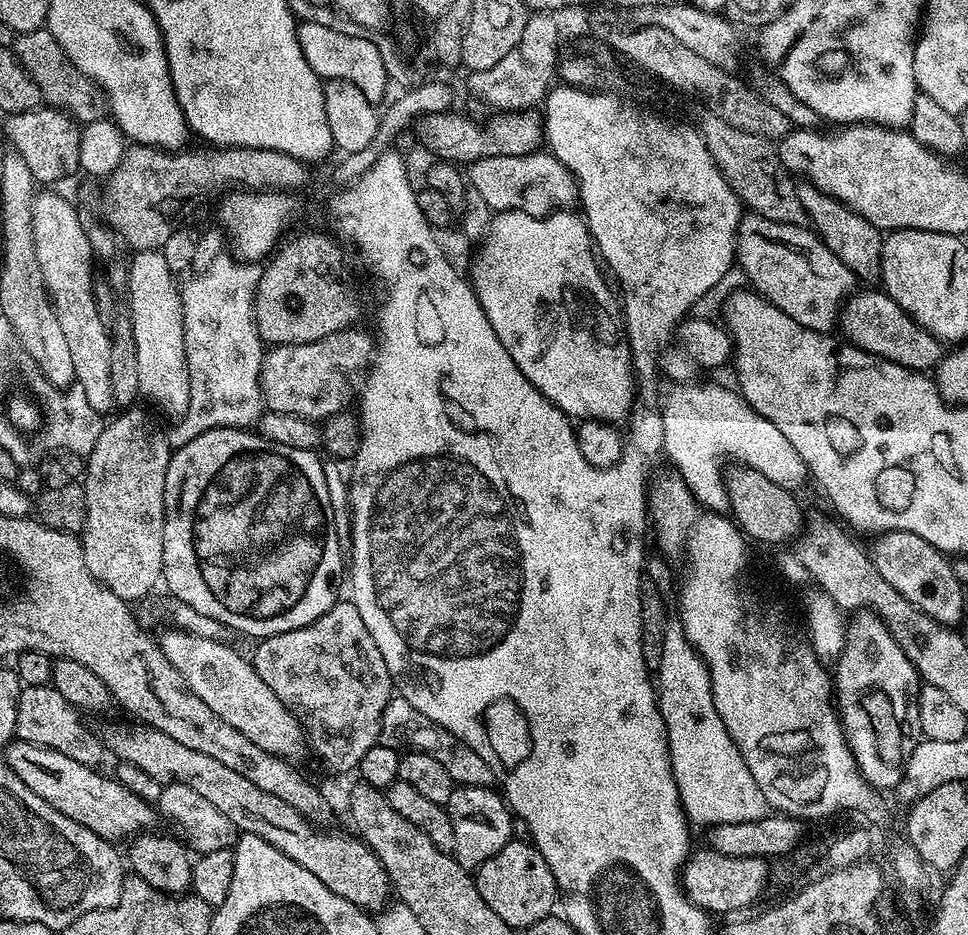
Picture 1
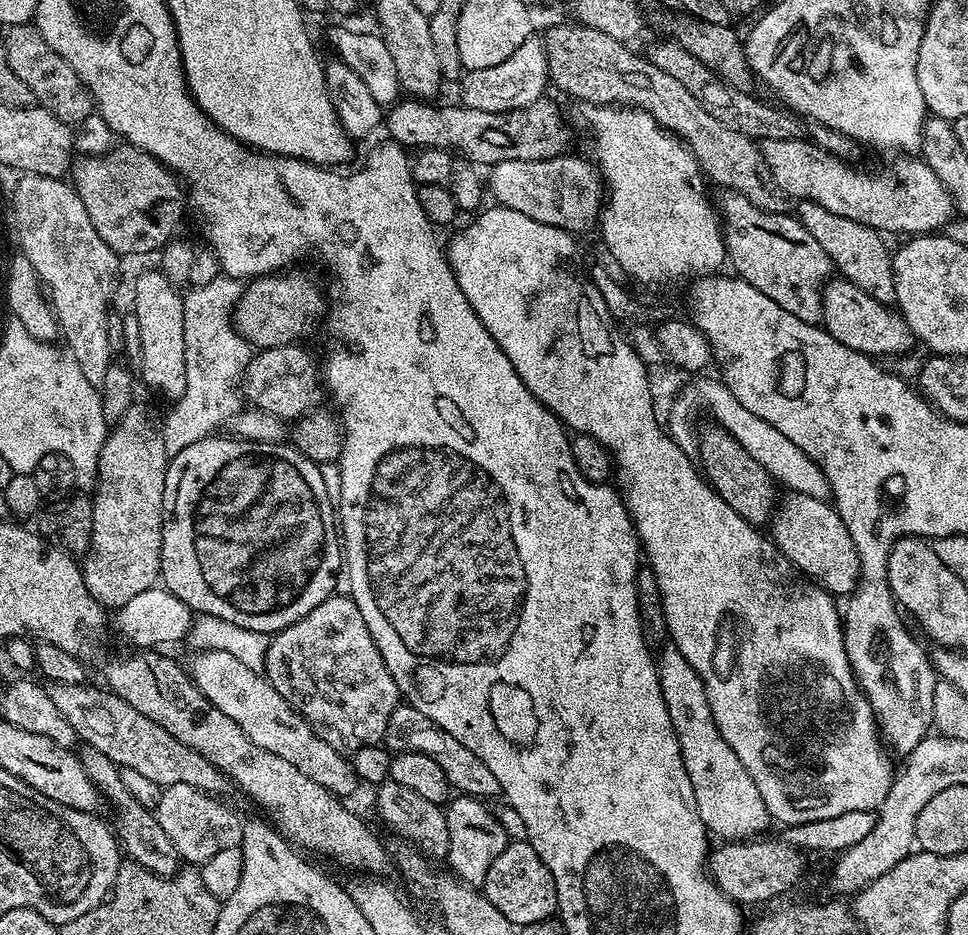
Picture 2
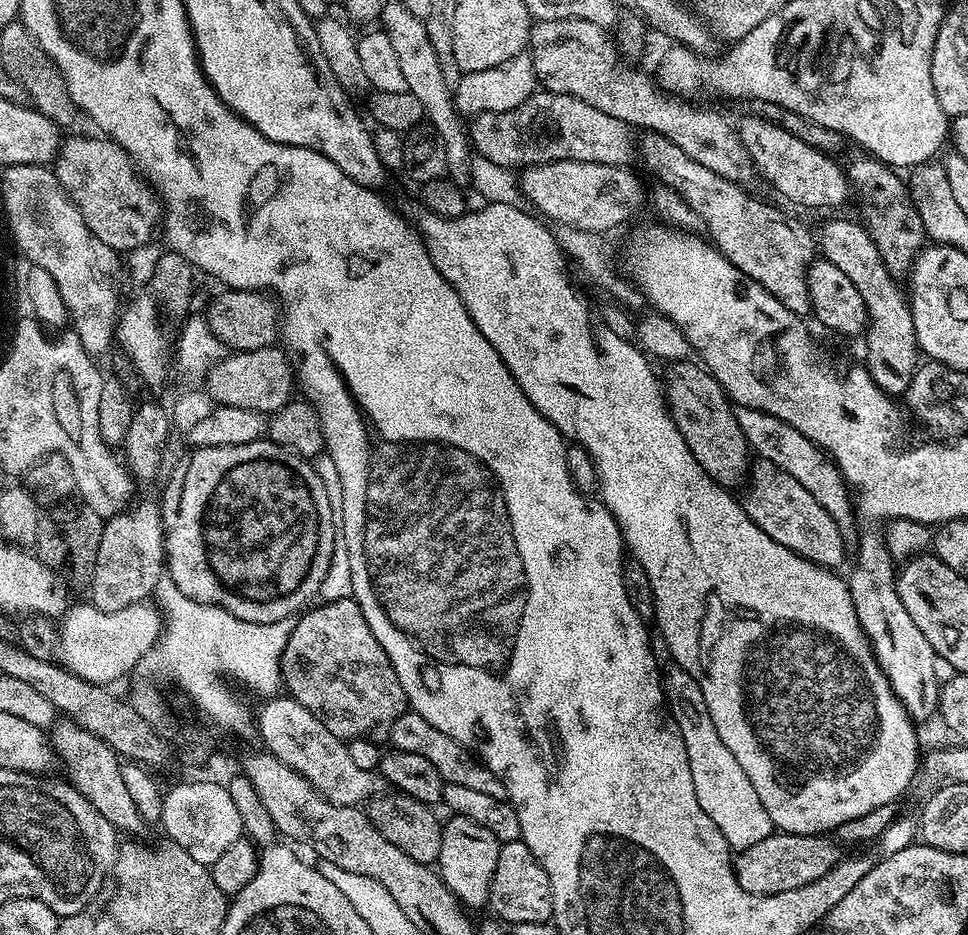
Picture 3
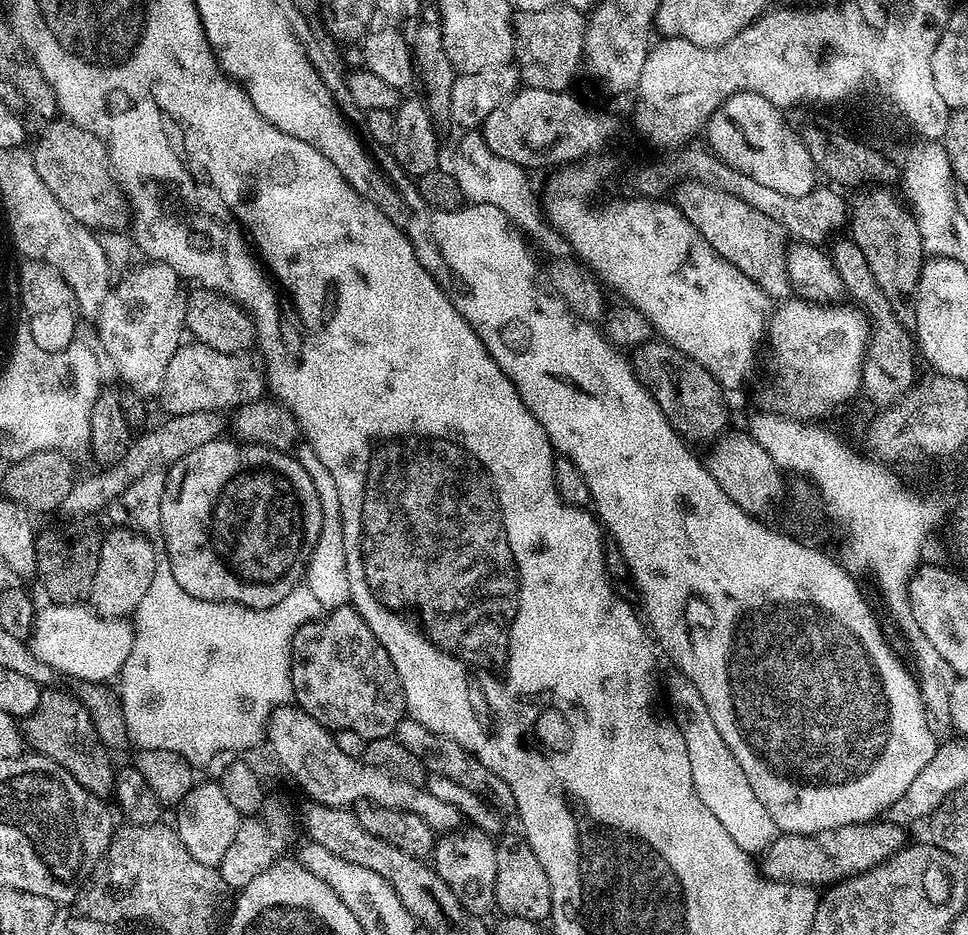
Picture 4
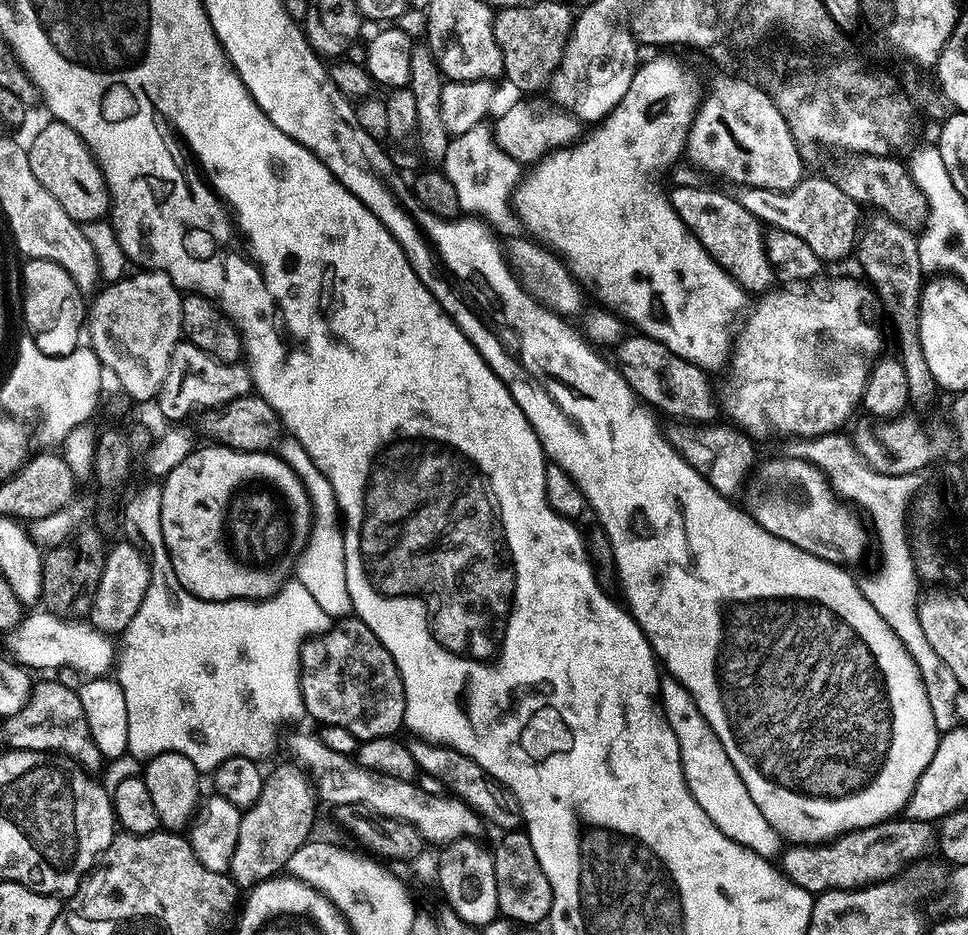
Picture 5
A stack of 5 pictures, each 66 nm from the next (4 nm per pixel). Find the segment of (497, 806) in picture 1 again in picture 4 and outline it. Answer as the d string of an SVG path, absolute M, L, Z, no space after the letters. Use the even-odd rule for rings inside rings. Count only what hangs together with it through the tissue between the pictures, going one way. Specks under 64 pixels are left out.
M461 826L453 832L443 833L434 845L430 857L435 872L454 892L458 902L473 916L483 917L484 912L493 911L496 903L494 878L498 874L497 841L491 835L473 826Z

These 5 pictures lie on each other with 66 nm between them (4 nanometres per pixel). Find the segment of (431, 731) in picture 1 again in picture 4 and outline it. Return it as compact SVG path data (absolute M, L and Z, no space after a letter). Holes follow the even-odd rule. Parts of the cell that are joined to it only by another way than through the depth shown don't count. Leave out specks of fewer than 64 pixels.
M406 718L396 727L394 739L402 746L406 746L406 750L410 750L410 754L414 754L414 758L421 760L428 772L440 774L445 778L450 778L453 782L458 782L460 786L470 790L470 793L476 794L498 813L515 813L514 790L510 790L510 786L506 786L506 782L502 782L502 778L498 778L498 774L494 774L489 768L482 766L482 762L478 762L478 758L474 758L474 754L470 754L465 748L458 746L458 742L428 732L426 726L422 726L417 720L411 718Z

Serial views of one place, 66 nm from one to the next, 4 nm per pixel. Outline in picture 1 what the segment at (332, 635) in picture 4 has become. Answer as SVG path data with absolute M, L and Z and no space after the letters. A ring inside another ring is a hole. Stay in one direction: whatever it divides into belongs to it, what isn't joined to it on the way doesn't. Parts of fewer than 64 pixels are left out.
M337 599L336 604L330 610L326 610L326 614L322 614L322 618L318 618L301 628L286 630L282 634L265 636L257 644L260 645L257 646L256 653L251 653L250 659L252 665L256 667L258 678L262 678L262 682L266 682L266 686L270 686L270 690L274 690L274 694L278 694L281 702L300 720L311 751L313 748L320 755L321 762L326 767L333 768L336 772L348 772L351 768L352 771L359 769L362 762L362 754L366 754L366 750L370 750L379 741L380 727L382 726L382 710L386 710L386 706L392 701L394 685L390 670L382 658L382 650L378 650L378 642L374 642L370 630L366 630L366 622L362 622L362 614L358 614L358 606L354 606L351 599Z

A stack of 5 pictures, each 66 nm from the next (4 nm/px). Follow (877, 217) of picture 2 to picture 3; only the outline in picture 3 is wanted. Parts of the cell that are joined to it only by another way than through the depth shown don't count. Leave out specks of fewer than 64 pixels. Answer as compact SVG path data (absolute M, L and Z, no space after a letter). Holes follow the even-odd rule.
M751 118L738 128L741 143L747 148L752 164L761 177L772 183L780 196L804 208L840 208L850 200L850 185L841 165L816 148L806 146L789 132L759 118Z

